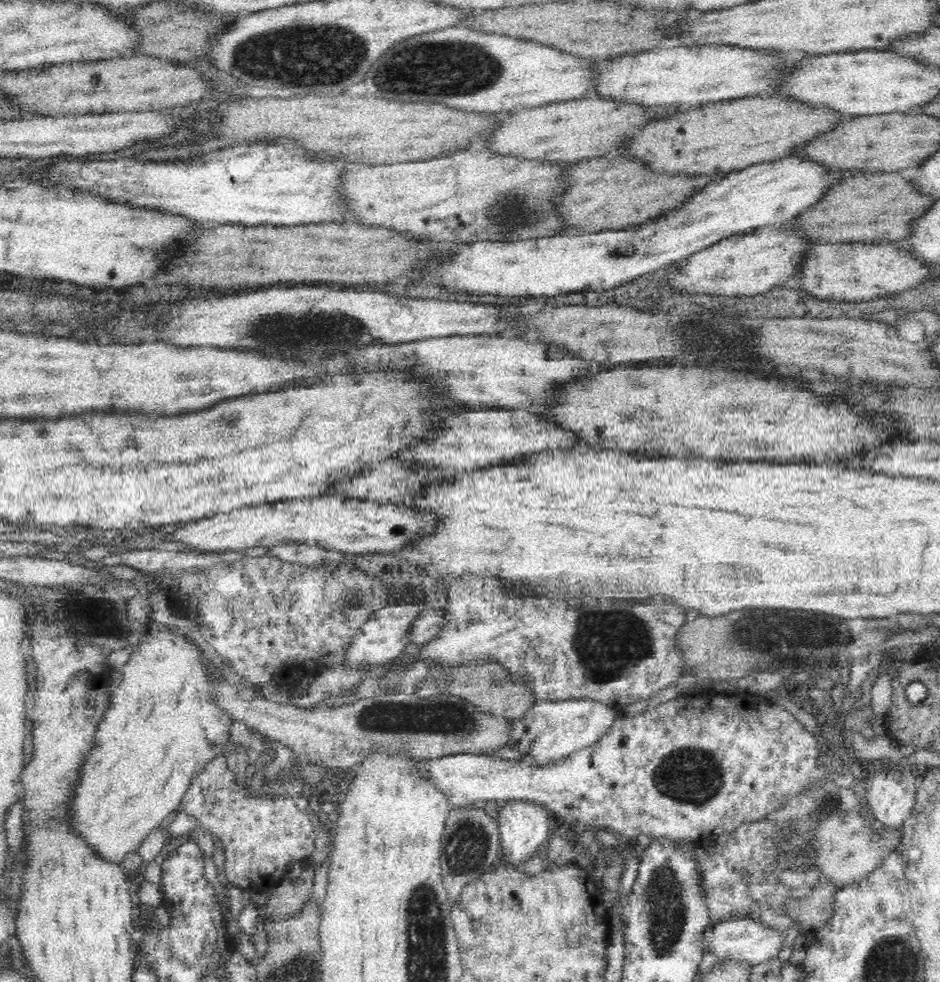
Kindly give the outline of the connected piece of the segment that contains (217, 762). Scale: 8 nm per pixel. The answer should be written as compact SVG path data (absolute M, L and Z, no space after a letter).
M216 756L206 764L204 772L194 778L192 786L184 794L176 813L185 813L199 820L200 826L207 830L212 838L218 838L225 849L225 873L236 887L250 892L267 891L277 887L284 881L286 868L290 862L298 862L310 858L315 850L316 834L308 813L298 809L295 800L290 798L283 788L272 798L248 796L247 788L239 787L235 776L228 770L226 756Z

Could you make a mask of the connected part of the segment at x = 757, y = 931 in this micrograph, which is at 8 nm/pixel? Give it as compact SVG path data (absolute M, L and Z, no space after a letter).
M757 917L750 919L734 918L710 925L703 938L703 946L715 952L719 960L738 958L755 965L778 957L786 935L786 930L780 932L780 930L770 928Z

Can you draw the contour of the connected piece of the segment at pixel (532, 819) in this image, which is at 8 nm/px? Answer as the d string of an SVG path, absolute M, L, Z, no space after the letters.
M510 800L499 811L499 837L501 838L501 849L503 859L499 863L510 864L514 867L520 867L521 863L531 859L539 845L541 845L550 834L550 817L553 815L546 806L537 806L532 801Z

